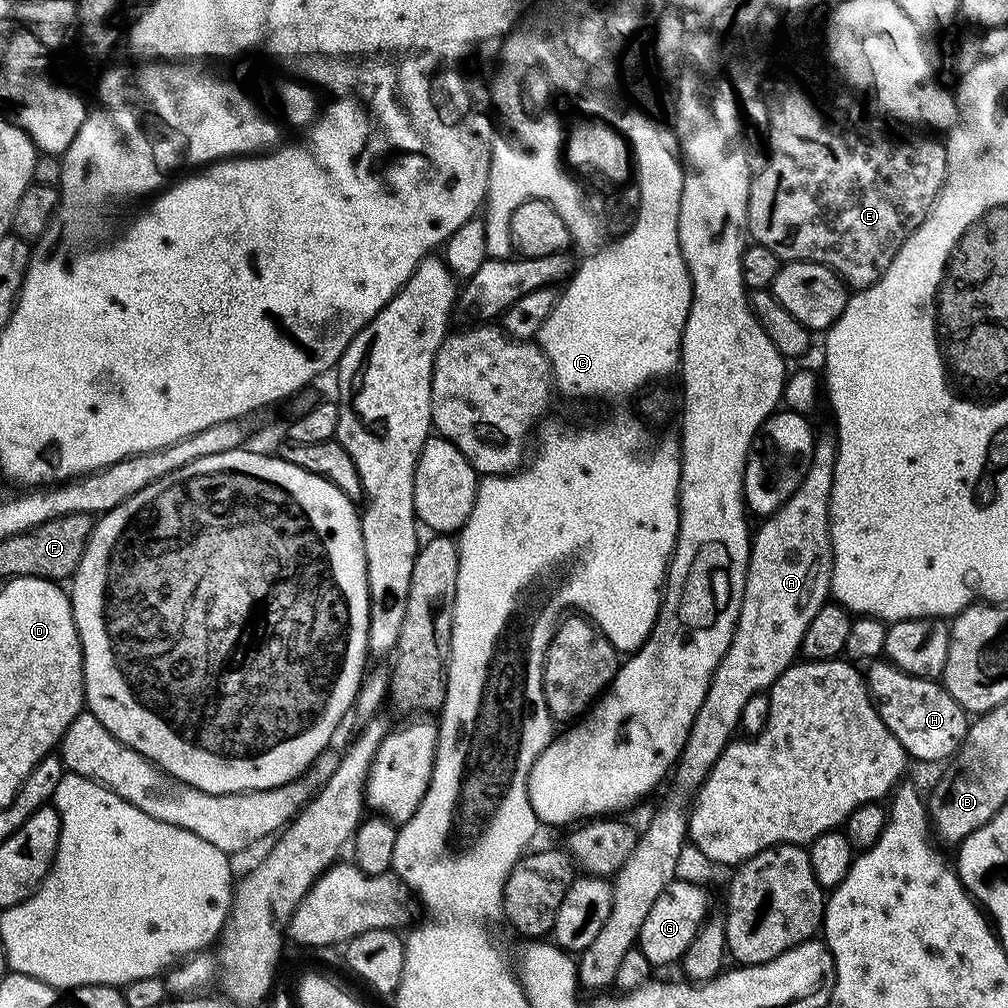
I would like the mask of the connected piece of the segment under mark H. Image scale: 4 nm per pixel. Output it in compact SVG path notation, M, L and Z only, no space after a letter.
M872 662L866 668L868 694L872 697L882 722L898 738L905 753L916 760L936 764L947 756L955 757L968 735L969 717L943 683L927 676L911 676L887 662Z

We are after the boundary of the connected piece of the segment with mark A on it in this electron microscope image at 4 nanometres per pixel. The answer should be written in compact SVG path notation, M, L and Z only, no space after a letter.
M835 435L816 436L816 444L812 447L812 461L792 497L777 511L763 521L760 529L755 529L750 540L748 550L748 573L744 583L744 597L740 607L740 617L736 620L736 629L732 635L730 646L724 657L712 671L712 681L706 690L706 698L694 718L684 743L684 751L674 765L671 773L672 789L664 796L660 809L653 814L645 826L644 832L639 833L636 849L620 871L614 877L612 889L612 913L606 918L606 926L598 930L598 938L589 948L584 949L578 956L578 976L588 988L604 990L608 983L620 972L628 951L637 947L640 939L642 924L654 906L658 894L673 880L677 879L676 867L680 864L680 855L684 852L684 844L688 840L688 814L694 799L694 793L703 783L708 772L716 764L716 759L729 747L733 739L732 731L744 712L744 707L752 700L755 692L771 689L772 684L781 676L788 665L797 659L800 643L806 634L806 626L824 607L832 591L832 529L830 527L830 513L832 510L832 487L834 486L834 470L836 469L836 454L838 440Z

